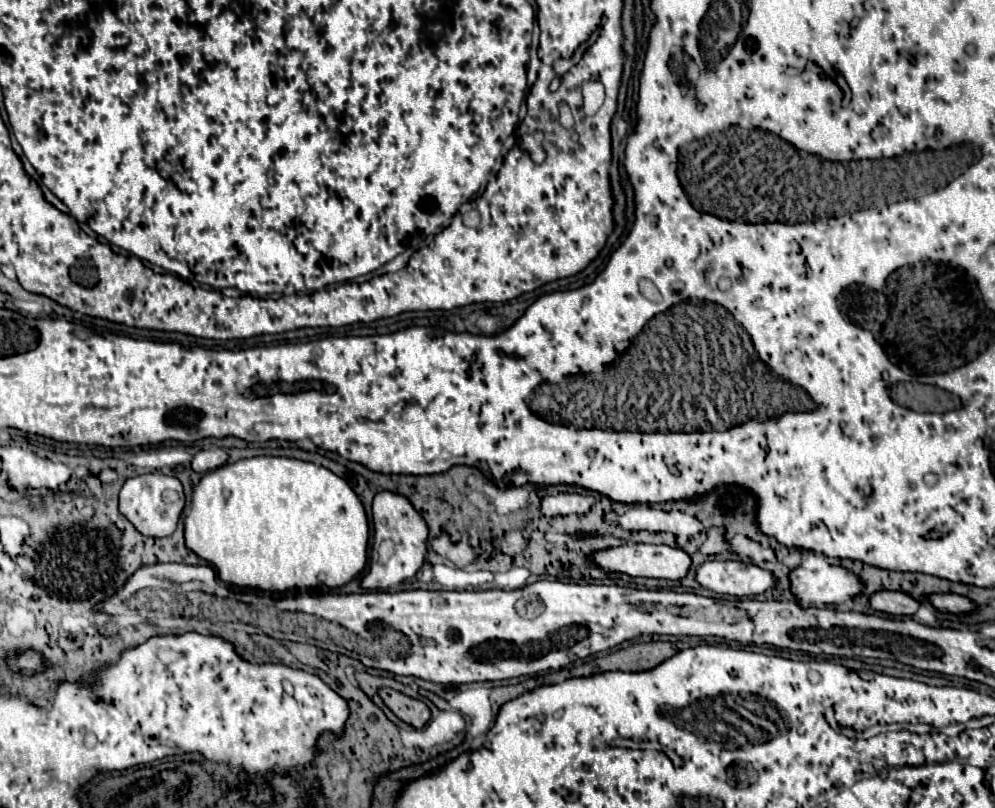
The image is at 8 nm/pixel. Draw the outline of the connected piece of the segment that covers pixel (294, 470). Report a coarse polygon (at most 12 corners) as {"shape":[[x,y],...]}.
{"shape":[[256,456],[194,486],[186,546],[234,586],[338,588],[368,520],[340,476]]}

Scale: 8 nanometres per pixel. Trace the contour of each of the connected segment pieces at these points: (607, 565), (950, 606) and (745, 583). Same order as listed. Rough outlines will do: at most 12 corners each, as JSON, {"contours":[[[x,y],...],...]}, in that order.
{"contours":[[[624,544],[590,556],[606,572],[682,580],[682,548]],[[932,594],[942,612],[972,612],[974,604],[958,594]],[[736,560],[704,562],[696,580],[744,598],[776,586],[770,570]]]}

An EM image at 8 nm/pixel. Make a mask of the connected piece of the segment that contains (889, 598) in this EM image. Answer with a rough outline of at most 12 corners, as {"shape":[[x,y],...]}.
{"shape":[[882,590],[870,606],[890,616],[912,616],[920,602],[904,592]]}

